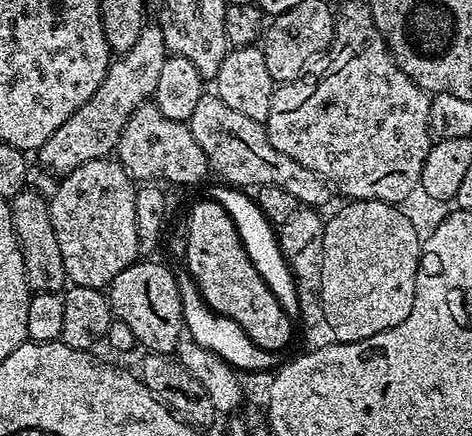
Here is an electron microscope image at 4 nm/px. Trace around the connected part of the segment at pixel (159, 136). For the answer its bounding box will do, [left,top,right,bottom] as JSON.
[118,102,210,184]

